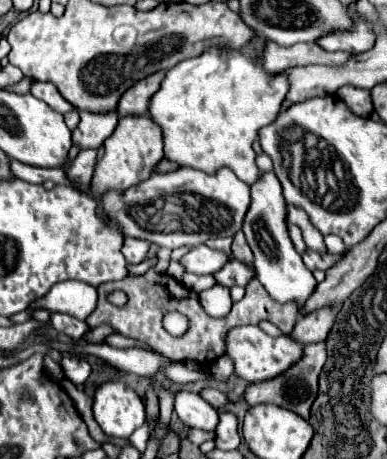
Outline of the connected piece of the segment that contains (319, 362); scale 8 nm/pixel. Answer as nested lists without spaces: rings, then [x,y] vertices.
[[[325,342],[307,344],[303,358],[301,358],[295,366],[291,366],[287,372],[283,372],[281,376],[277,376],[277,378],[273,378],[273,380],[267,380],[267,382],[249,384],[249,388],[247,388],[247,392],[245,392],[247,404],[249,404],[249,406],[255,406],[255,404],[275,404],[275,406],[293,410],[293,412],[299,414],[301,418],[309,420],[311,404],[313,404],[313,400],[317,398],[317,378],[319,378],[319,372],[321,372],[321,368],[323,368],[325,360],[327,360]]]

